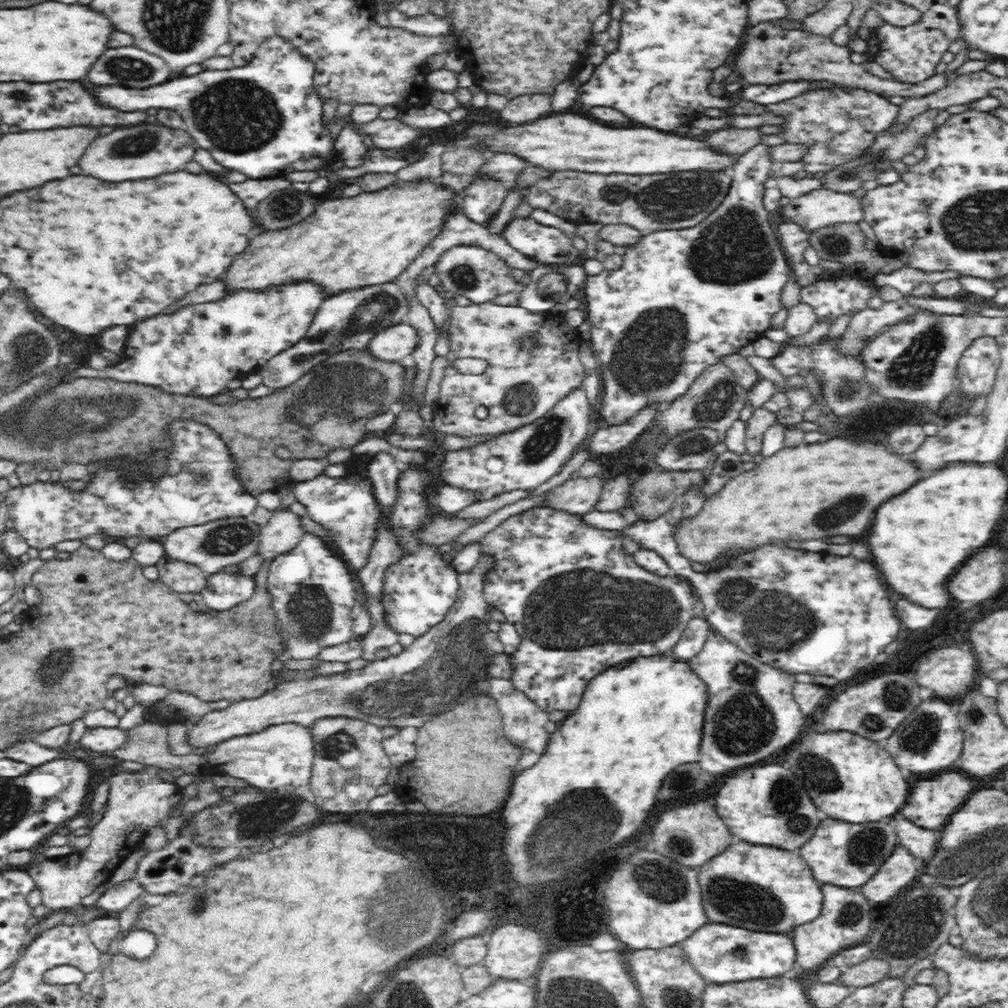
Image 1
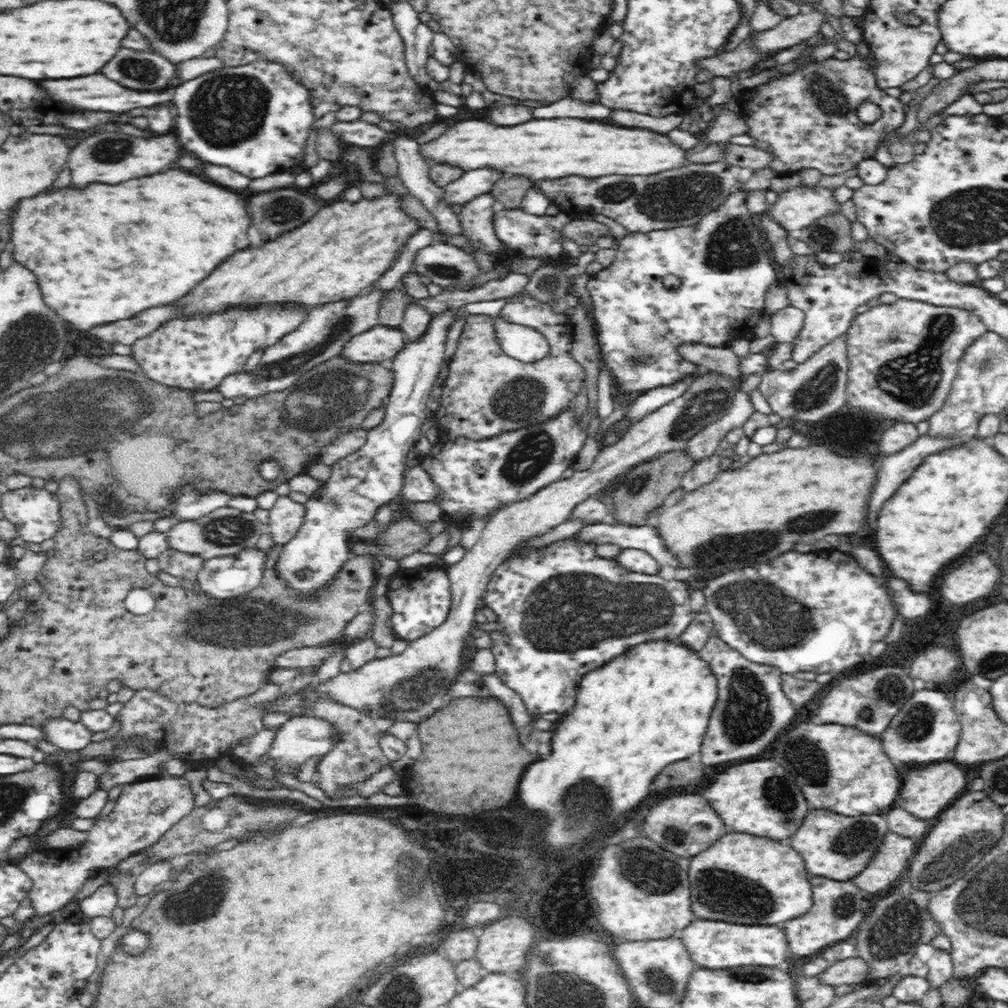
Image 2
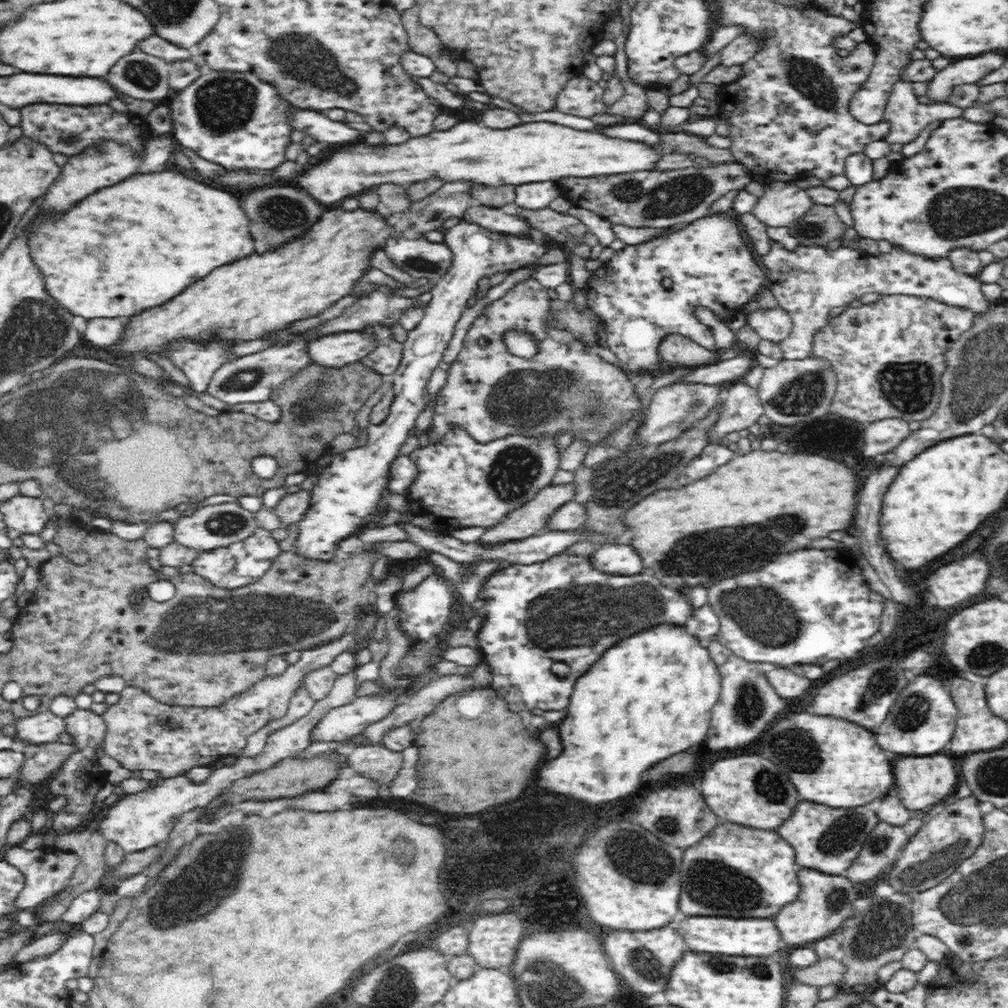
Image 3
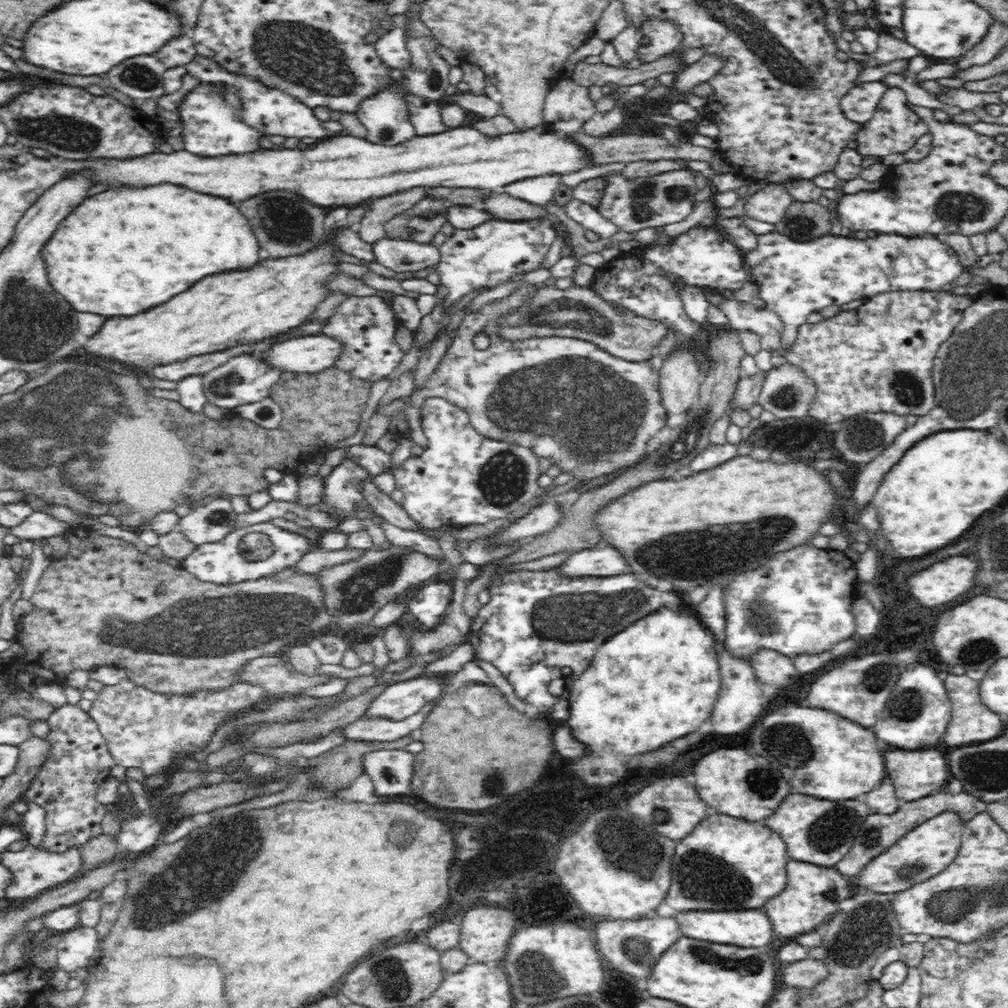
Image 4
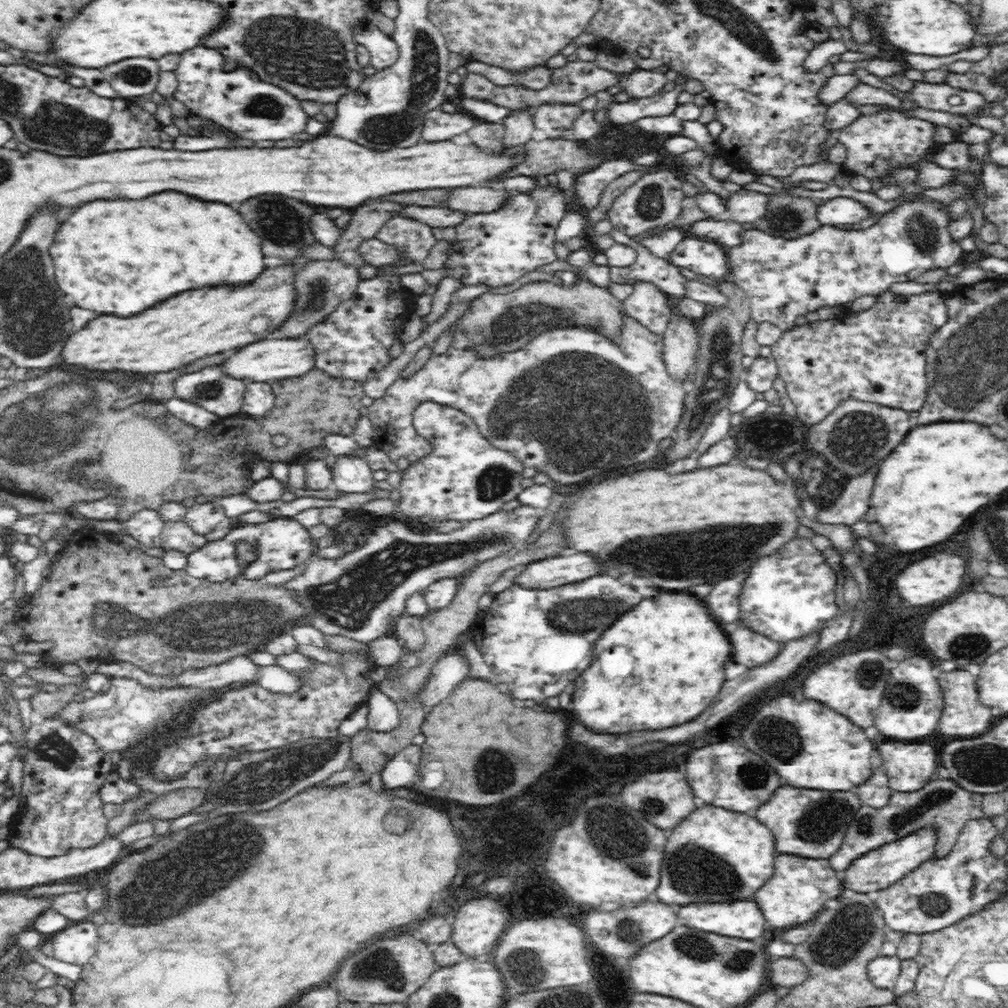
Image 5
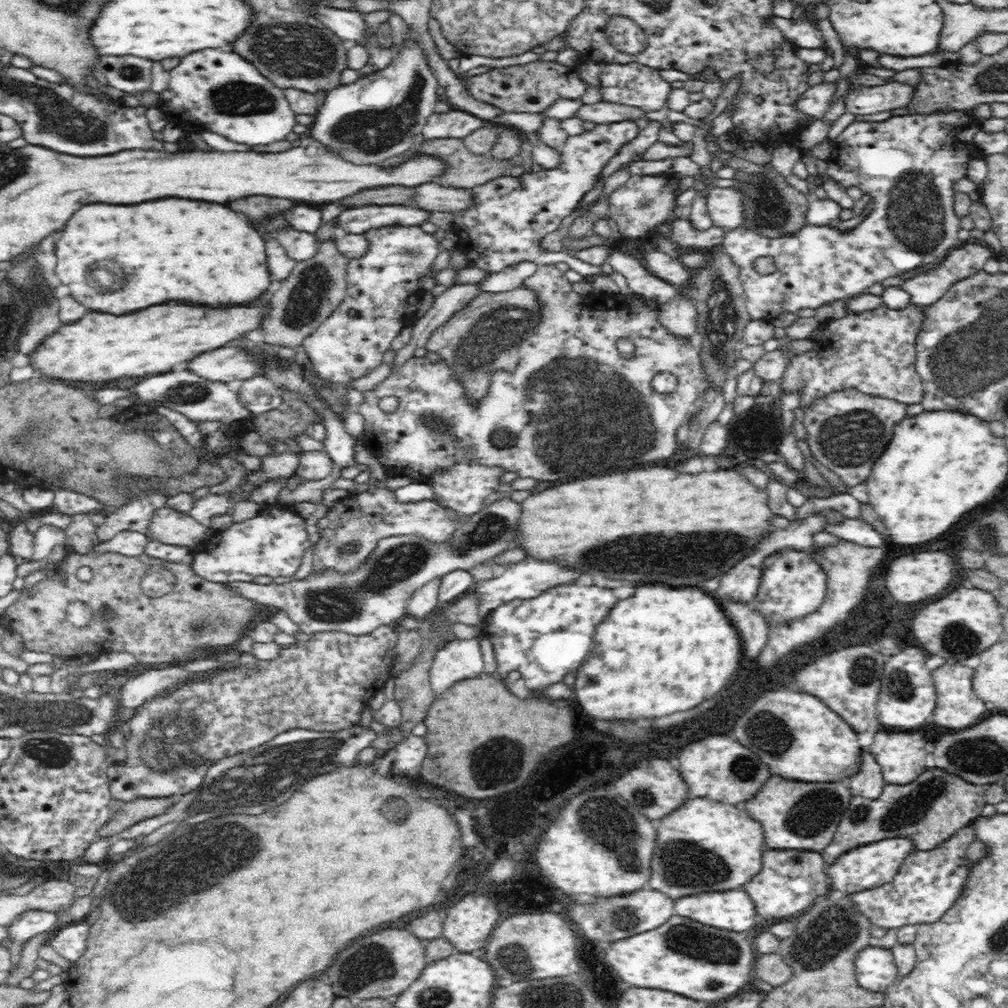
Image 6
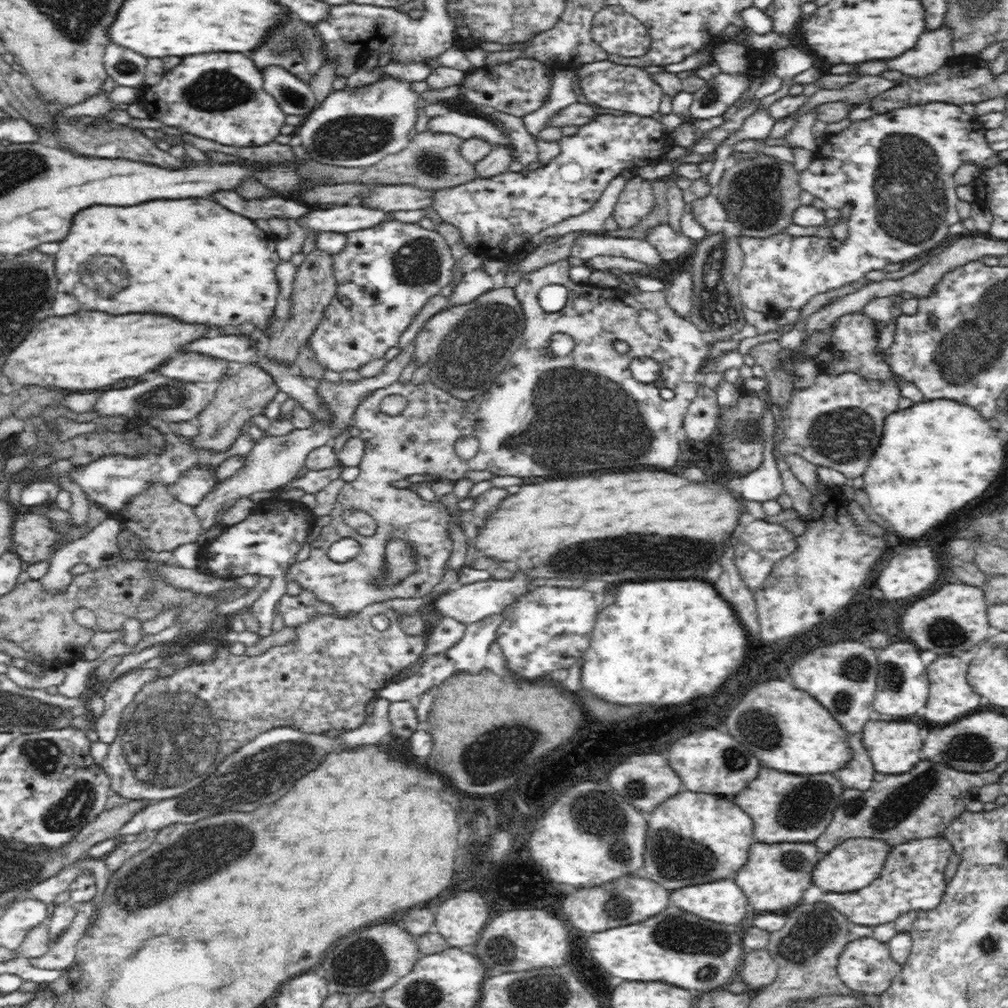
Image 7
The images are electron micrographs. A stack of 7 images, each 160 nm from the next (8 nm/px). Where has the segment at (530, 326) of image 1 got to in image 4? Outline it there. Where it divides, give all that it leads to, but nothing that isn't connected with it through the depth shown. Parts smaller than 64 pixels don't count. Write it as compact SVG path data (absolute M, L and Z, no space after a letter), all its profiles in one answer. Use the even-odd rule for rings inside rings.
M520 284L505 298L494 300L482 306L478 312L466 315L451 346L425 385L415 389L410 396L378 405L377 410L388 413L390 418L408 422L406 434L410 434L412 442L422 448L428 443L422 427L422 408L428 398L443 398L468 413L471 425L481 437L532 447L539 458L549 457L552 465L560 466L563 472L573 473L580 478L589 479L604 475L614 467L628 467L637 463L646 454L645 443L667 422L657 391L658 370L650 366L649 361L628 362L579 338L547 336L510 340L502 337L500 323L522 310L526 300L532 298L542 286ZM479 333L490 338L488 348L474 347L473 338Z

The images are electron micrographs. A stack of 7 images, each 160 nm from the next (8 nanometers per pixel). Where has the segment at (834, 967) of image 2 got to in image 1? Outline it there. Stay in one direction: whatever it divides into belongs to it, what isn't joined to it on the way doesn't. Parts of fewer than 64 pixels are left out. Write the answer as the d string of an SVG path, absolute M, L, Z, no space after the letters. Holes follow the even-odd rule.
M866 959L842 972L839 984L855 988L872 986L890 977L890 963L884 959Z

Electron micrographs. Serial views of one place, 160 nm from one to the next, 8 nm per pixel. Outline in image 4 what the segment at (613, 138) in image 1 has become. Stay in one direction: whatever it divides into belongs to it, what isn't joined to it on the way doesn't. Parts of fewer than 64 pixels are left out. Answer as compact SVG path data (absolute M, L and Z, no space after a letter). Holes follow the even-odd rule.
M544 124L522 132L486 136L476 128L460 126L432 136L414 136L408 144L382 146L354 136L340 136L310 150L264 150L238 158L196 158L194 154L150 154L126 162L90 160L102 182L114 184L184 184L206 194L220 194L232 200L246 200L268 190L296 190L318 206L358 204L374 196L394 194L412 186L442 186L496 191L526 178L572 174L594 168L592 154L564 132L552 132Z

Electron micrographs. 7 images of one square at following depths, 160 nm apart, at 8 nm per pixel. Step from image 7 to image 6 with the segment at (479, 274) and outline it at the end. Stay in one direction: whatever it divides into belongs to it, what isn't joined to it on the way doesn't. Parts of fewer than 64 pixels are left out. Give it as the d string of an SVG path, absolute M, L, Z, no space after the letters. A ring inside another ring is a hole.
M454 284L435 297L432 308L413 326L412 340L396 351L393 368L398 368L406 359L414 356L414 350L424 347L436 328L450 321L478 293L477 284Z

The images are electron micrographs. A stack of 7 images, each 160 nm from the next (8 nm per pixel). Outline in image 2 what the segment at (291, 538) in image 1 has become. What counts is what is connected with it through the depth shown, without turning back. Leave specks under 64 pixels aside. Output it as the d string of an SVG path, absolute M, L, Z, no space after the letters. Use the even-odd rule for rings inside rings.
M279 496L276 504L269 510L267 532L274 544L286 545L287 542L298 534L300 526L305 520L306 509L288 496Z

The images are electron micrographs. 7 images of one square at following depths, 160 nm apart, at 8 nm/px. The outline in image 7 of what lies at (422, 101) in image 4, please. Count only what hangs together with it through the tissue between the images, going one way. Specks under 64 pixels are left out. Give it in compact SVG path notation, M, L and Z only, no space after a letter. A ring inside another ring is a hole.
M448 111L448 114L430 118L427 130L436 134L452 134L463 140L478 137L493 145L510 144L510 136L500 131L489 118L457 111Z

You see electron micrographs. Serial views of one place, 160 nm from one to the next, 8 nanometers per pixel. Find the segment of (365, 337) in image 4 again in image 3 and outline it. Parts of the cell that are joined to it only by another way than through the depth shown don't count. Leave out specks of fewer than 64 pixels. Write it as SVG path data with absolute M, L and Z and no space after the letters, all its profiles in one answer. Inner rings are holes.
M371 327L364 332L373 334L376 337L378 348L360 361L367 367L378 371L385 378L390 378L397 369L399 360L402 358L403 344L395 341L394 337L392 337L392 331L384 329L384 327L374 329Z

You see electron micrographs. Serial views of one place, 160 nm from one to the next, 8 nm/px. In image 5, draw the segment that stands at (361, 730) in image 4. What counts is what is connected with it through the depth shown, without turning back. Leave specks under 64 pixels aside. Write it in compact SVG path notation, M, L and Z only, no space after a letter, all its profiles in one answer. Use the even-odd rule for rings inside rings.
M374 689L367 707L366 729L378 733L394 731L399 726L399 710L388 696Z

